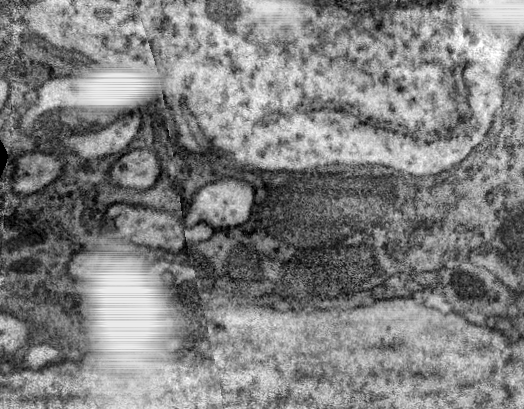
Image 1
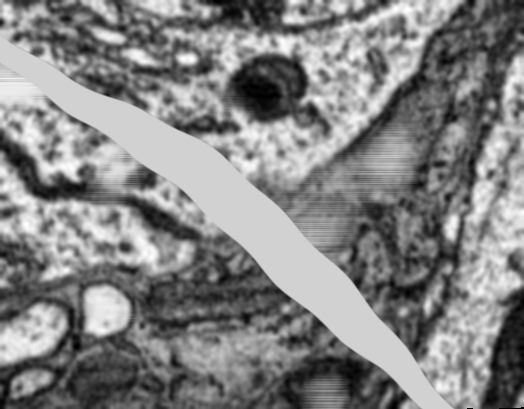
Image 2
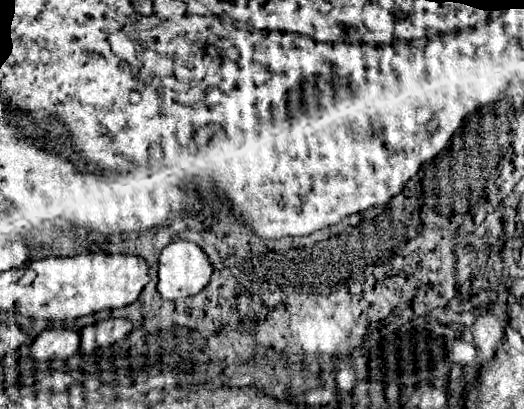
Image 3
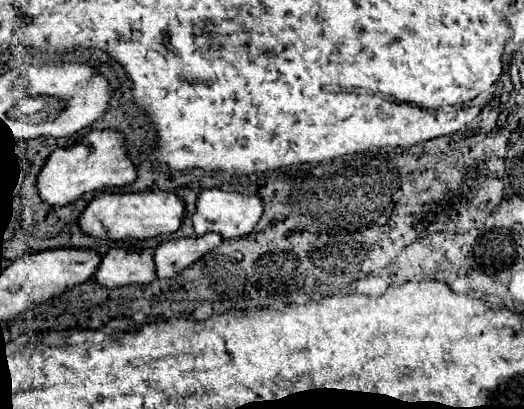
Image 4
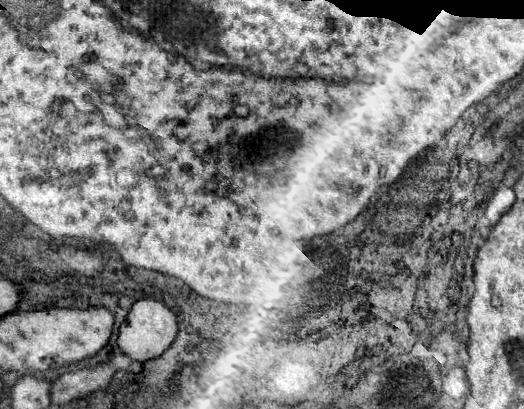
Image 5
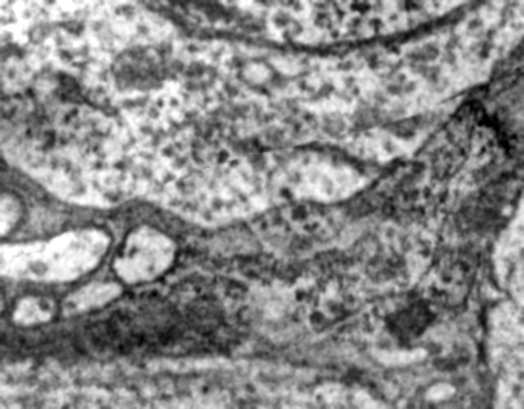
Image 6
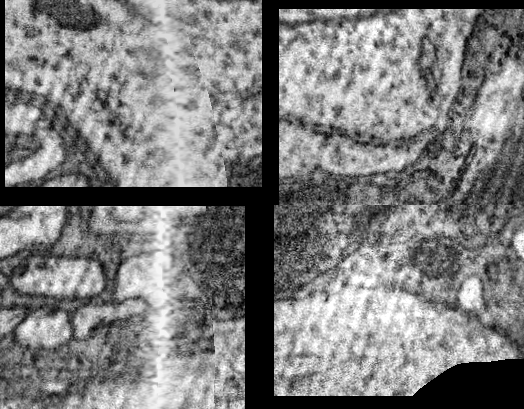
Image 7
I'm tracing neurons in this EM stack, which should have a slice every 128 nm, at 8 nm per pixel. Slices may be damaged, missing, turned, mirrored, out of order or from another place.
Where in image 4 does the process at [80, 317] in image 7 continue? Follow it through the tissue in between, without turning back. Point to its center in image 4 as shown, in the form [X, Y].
[171, 258]

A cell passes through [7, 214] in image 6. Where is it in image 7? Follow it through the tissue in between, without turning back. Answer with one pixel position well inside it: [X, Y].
[38, 221]

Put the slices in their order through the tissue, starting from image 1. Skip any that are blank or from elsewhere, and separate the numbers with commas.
1, 7, 4, 6, 5, 3, 2

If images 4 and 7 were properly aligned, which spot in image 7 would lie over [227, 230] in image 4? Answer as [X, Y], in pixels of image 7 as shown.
[140, 309]

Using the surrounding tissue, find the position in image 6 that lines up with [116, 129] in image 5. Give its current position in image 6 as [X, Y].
[86, 72]

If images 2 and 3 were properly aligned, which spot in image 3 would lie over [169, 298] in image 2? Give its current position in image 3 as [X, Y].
[242, 270]

